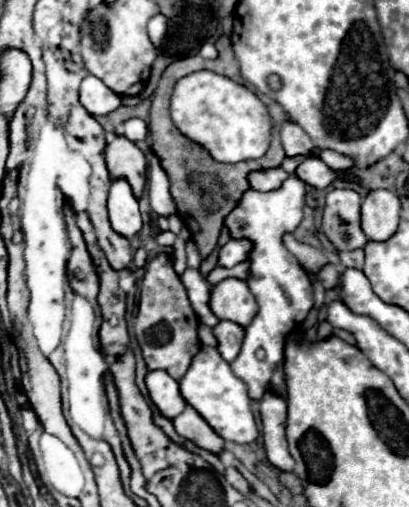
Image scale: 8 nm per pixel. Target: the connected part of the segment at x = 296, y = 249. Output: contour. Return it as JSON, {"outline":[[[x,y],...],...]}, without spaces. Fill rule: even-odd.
{"outline":[[[287,233],[287,235],[283,237],[283,241],[285,241],[285,247],[303,263],[305,269],[317,271],[317,269],[321,269],[321,267],[327,263],[327,257],[325,257],[319,249],[315,249],[315,247],[311,247],[311,245],[305,245],[305,243],[299,243],[293,235]]]}

